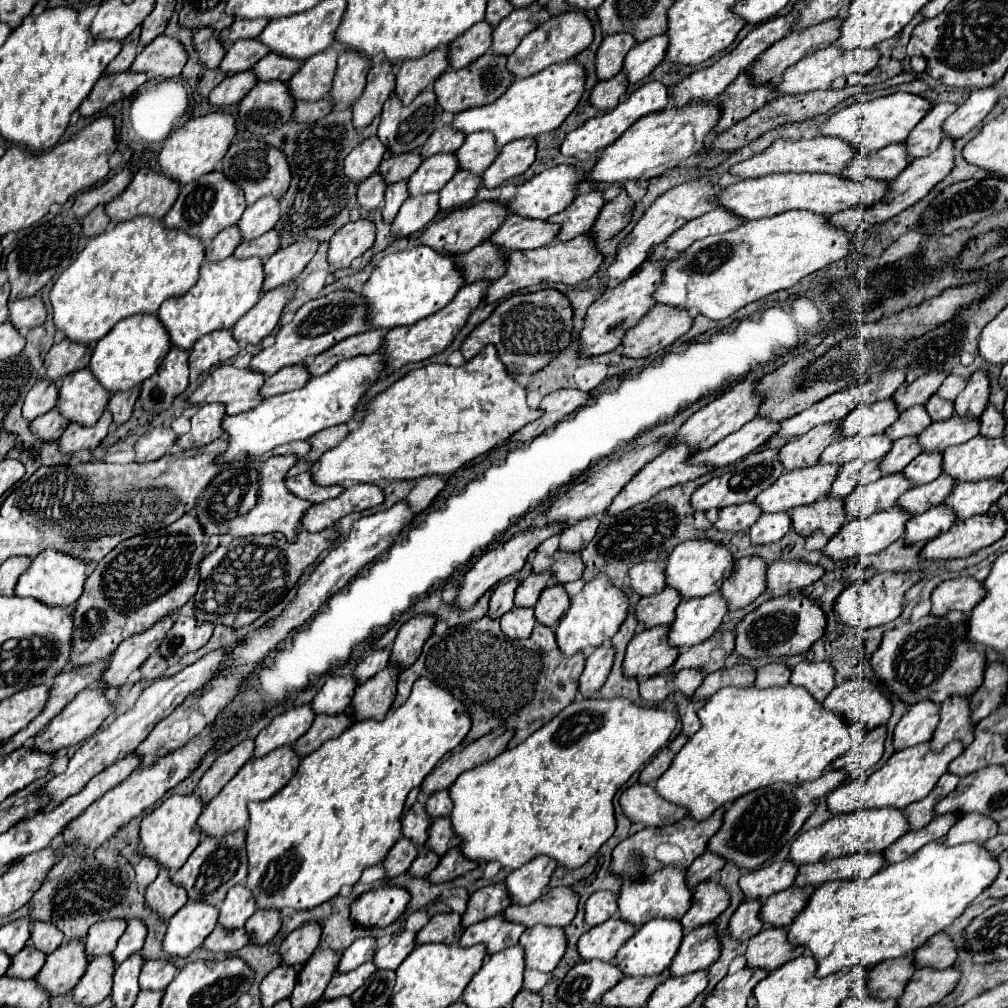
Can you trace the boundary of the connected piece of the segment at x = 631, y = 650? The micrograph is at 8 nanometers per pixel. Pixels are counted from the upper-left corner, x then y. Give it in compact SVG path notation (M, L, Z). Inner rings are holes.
M655 626L633 636L623 658L623 676L641 682L671 668L677 650L667 644L667 628L669 626Z

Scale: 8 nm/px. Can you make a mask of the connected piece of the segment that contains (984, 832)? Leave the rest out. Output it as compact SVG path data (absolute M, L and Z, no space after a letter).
M967 814L957 820L957 824L945 836L947 846L957 846L963 842L987 842L997 834L997 822L983 814Z

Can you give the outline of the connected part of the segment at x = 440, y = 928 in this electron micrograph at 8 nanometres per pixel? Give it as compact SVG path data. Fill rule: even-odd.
M435 914L425 928L421 928L415 936L415 944L457 944L463 934L461 916L459 914Z

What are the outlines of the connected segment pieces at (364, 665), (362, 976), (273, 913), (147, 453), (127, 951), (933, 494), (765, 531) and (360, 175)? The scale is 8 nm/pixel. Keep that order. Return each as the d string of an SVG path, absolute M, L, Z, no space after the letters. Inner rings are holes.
M375 650L371 656L367 656L367 658L355 668L353 678L355 678L357 682L365 682L365 680L369 680L371 676L375 676L377 672L381 672L387 664L389 664L389 652L387 652L387 650Z
M365 962L363 966L355 968L355 972L347 972L347 974L335 974L331 978L331 982L327 984L321 1000L335 1000L341 996L351 996L357 988L363 986L363 982L375 972L373 962Z
M257 910L245 924L245 930L253 944L267 944L281 928L277 910Z
M153 428L145 436L139 438L135 444L137 452L137 462L151 462L163 458L171 448L175 448L177 434L171 428Z
M131 920L127 930L123 932L123 936L119 938L117 942L117 948L111 952L115 964L121 964L123 960L127 960L131 954L139 952L143 948L143 942L145 942L145 936L147 936L147 928L141 920Z
M941 474L937 480L929 482L929 484L921 484L921 486L913 486L909 488L899 500L897 504L909 512L911 516L919 516L925 510L929 510L931 506L939 506L951 492L953 488L953 478Z
M787 512L777 514L761 514L759 520L749 530L749 540L755 546L765 546L781 540L791 526L791 518Z
M377 136L367 138L365 142L361 142L345 160L343 164L343 172L349 180L361 182L365 178L369 178L373 172L377 172L383 154L385 154L385 146L381 144L381 140Z

